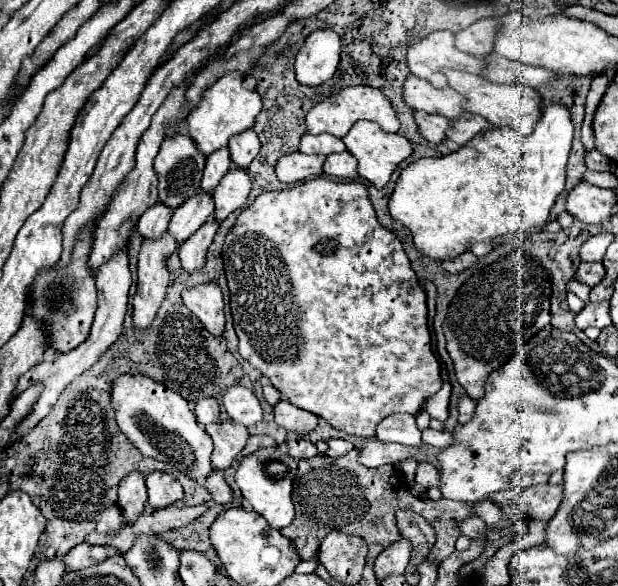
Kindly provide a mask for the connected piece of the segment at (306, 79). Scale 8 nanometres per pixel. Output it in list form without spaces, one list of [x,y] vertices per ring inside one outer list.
[[[322,28],[308,34],[296,54],[296,80],[306,86],[322,84],[332,78],[340,62],[340,38],[334,30]]]

